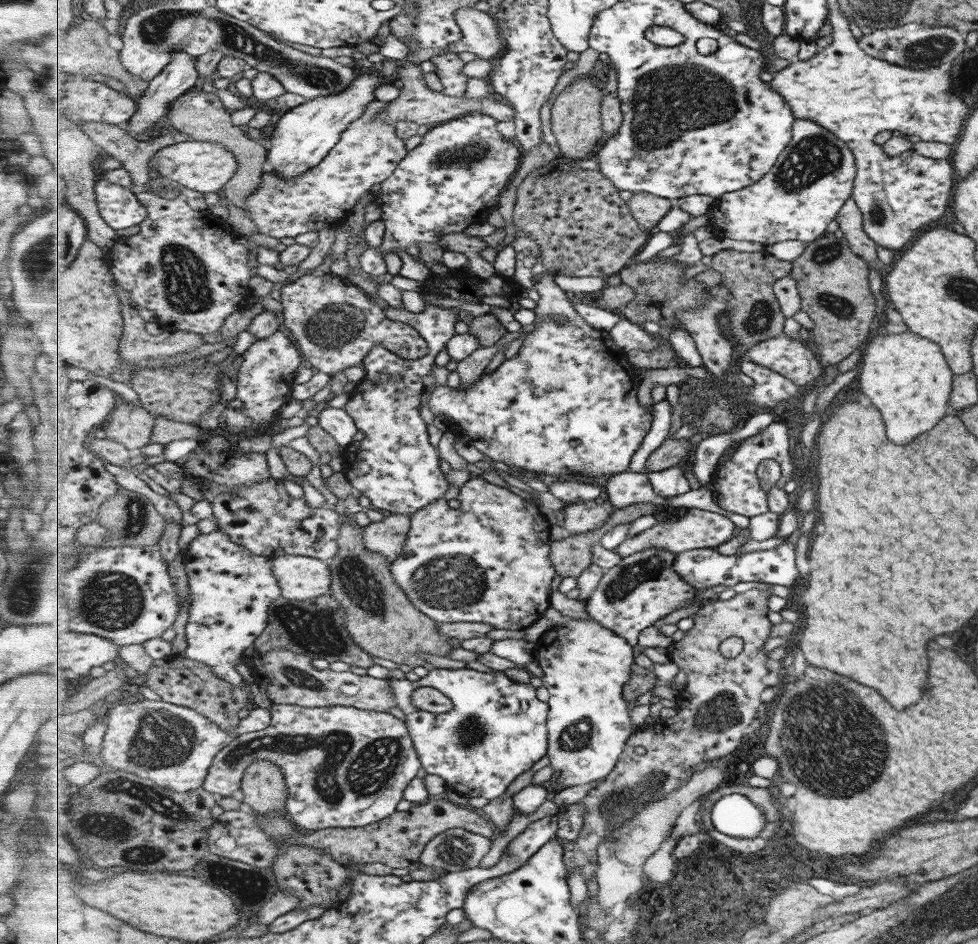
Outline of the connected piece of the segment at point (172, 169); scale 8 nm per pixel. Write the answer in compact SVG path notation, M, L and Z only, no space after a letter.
M196 139L163 148L154 155L149 165L158 170L160 176L168 178L171 182L177 185L183 184L201 193L223 192L225 186L240 169L236 155L230 152L227 146L219 142L204 142Z

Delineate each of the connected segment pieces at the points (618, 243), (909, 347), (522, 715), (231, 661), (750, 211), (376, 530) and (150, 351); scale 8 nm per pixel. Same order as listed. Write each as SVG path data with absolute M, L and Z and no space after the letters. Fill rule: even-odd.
M563 159L539 167L528 175L517 191L514 208L516 233L526 231L538 239L546 260L547 269L555 274L584 278L610 277L624 271L630 260L642 252L650 240L646 227L642 226L632 212L629 201L622 198L620 189L601 170L576 167Z
M910 330L902 334L884 334L884 336L870 338L866 349L861 354L857 375L860 390L868 394L868 398L872 398L876 406L880 406L880 414L886 424L886 434L896 444L912 442L922 432L930 430L944 414L948 414L946 408L950 406L948 396L951 391L953 372L938 345Z
M468 667L463 669L437 668L430 671L428 676L423 677L418 681L408 680L406 678L392 679L391 685L393 686L395 701L398 703L398 707L405 713L408 728L411 730L412 738L415 739L416 749L420 754L420 759L422 759L424 769L426 769L428 775L438 775L442 777L442 779L445 779L448 789L451 791L464 793L470 797L482 795L490 800L493 798L500 798L502 794L506 794L506 792L508 792L510 784L512 784L518 776L522 776L524 772L530 771L530 768L532 768L536 762L542 760L542 758L546 758L548 756L548 752L550 752L551 731L549 730L549 714L551 713L551 703L540 700L540 697L538 696L539 692L537 691L536 686L532 686L531 683L526 684L512 680L512 678L510 678L508 674L505 674L504 671L494 670L492 672L480 672L480 670L469 669ZM422 687L434 687L441 690L444 694L447 694L455 702L454 710L444 714L428 714L427 712L420 712L418 706L415 706L411 700L412 695L414 695L415 692Z
M223 529L200 534L185 556L193 599L186 627L189 644L186 654L192 660L209 664L220 678L243 686L243 668L237 670L236 666L242 657L252 653L250 646L268 628L274 602L283 596L273 569L274 559L256 555L234 542Z
M797 120L793 141L783 152L775 168L754 186L718 198L719 201L710 210L709 222L714 228L715 236L723 235L734 240L759 242L767 246L789 240L811 243L823 236L828 224L836 218L840 208L850 198L852 184L855 184L854 176L857 176L854 154L846 142L813 120Z
M386 513L386 517L379 522L370 523L365 527L365 540L368 550L376 552L376 554L384 554L391 561L398 560L406 556L406 548L408 533L412 530L412 518L410 515L398 513Z
M116 282L116 292L118 292L124 304L125 332L123 333L123 345L121 346L121 355L127 364L145 364L150 359L167 358L176 356L180 353L190 353L204 346L206 336L196 333L182 331L164 331L162 334L154 335L148 331L149 323L140 316L140 305L132 299L130 290L124 289L120 283Z

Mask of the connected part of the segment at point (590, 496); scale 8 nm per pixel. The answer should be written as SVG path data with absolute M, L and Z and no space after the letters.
M557 479L550 483L550 487L551 492L567 504L594 501L598 496L604 496L605 492L602 484L592 479L588 479L587 482L580 482L580 480L561 482Z

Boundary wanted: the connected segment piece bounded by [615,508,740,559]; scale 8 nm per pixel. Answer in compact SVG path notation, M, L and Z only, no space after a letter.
M689 508L685 515L677 521L672 521L671 523L660 521L657 525L650 527L643 533L631 539L626 539L620 548L616 548L615 553L622 555L623 559L626 559L648 549L666 549L678 554L702 548L717 548L722 546L724 542L732 540L739 534L739 531L738 524L732 518L724 516L724 514L700 508Z

